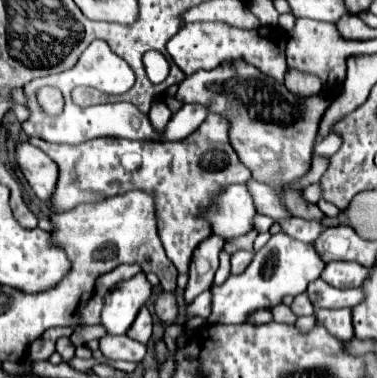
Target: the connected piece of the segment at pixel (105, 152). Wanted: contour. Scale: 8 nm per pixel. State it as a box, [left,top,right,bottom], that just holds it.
[31,114,251,270]

